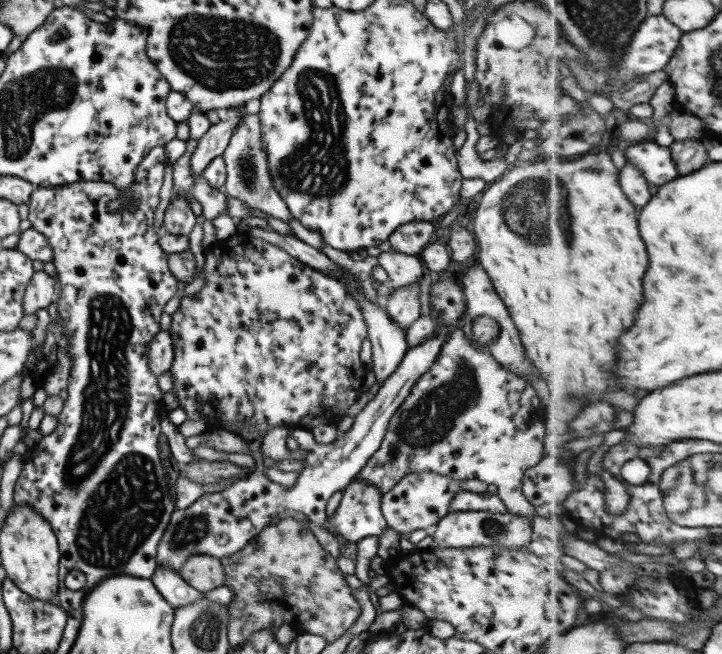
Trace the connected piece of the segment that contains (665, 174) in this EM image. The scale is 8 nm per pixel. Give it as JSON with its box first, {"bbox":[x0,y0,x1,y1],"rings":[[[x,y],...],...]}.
{"bbox":[624,138,681,188],"rings":[[[651,138],[627,147],[624,154],[627,163],[639,167],[648,181],[659,188],[681,175],[670,147],[660,146]]]}

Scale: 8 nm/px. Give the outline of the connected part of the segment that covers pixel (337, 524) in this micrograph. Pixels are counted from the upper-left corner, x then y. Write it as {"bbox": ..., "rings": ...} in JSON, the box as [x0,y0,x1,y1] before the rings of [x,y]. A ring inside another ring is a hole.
{"bbox":[327,480,388,543],"rings":[[[353,480],[345,486],[335,512],[327,517],[329,529],[337,536],[354,543],[365,536],[379,536],[388,526],[380,511],[381,494],[376,488],[377,486],[365,484],[363,480]]]}

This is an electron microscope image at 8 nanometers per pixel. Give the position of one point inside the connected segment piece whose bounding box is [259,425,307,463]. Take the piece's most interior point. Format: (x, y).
(273, 444)

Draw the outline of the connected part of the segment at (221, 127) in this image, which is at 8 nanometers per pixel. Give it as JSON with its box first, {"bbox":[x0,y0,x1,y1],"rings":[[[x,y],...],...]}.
{"bbox":[189,104,245,178],"rings":[[[241,104],[235,108],[227,108],[227,118],[211,124],[207,132],[198,138],[197,145],[189,157],[189,170],[191,170],[192,178],[202,176],[203,168],[213,158],[222,156],[233,129],[237,129],[237,123],[245,111],[244,107],[244,104]]]}

